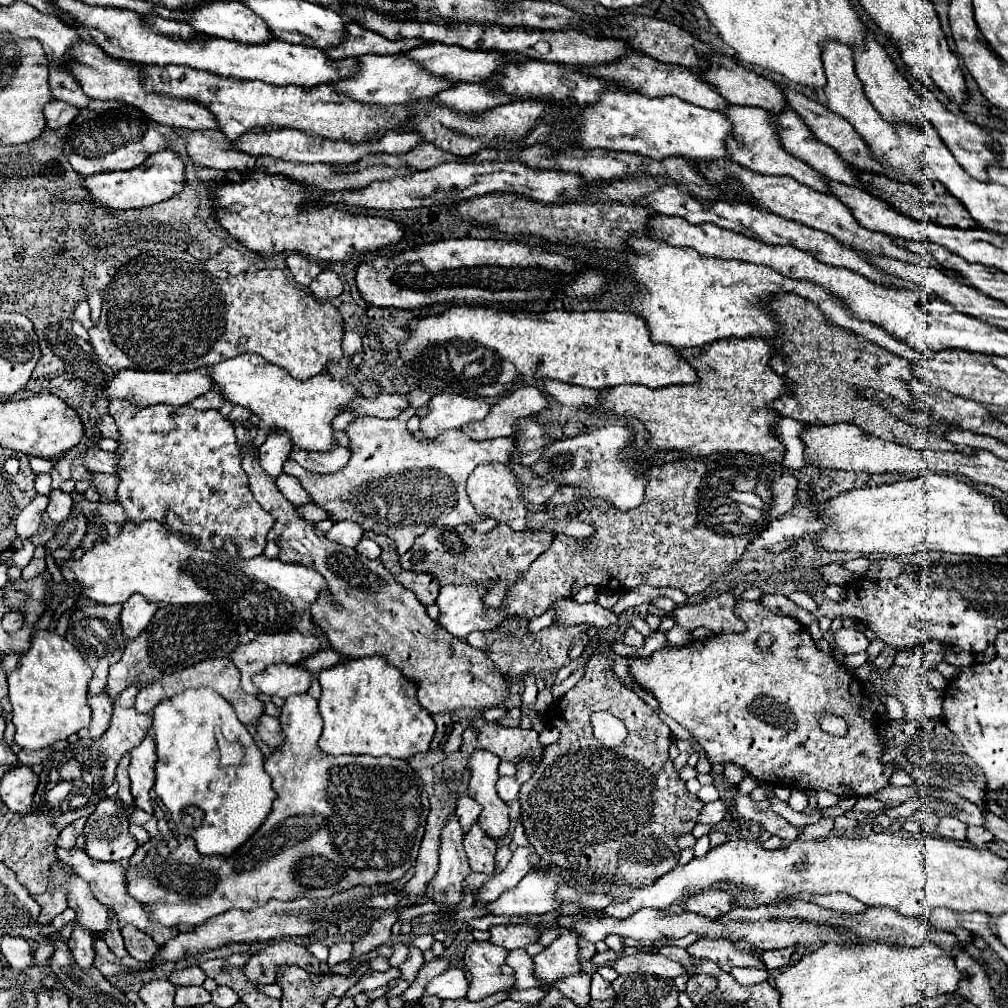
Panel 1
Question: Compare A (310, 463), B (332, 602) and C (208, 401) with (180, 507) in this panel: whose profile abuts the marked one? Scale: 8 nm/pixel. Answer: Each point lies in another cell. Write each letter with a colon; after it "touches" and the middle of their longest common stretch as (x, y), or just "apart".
A: apart
B: touches (249, 484)
C: touches (202, 409)

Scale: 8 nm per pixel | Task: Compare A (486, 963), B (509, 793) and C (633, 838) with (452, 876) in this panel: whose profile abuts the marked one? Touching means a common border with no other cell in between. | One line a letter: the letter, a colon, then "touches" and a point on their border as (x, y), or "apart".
A: apart
B: apart
C: apart

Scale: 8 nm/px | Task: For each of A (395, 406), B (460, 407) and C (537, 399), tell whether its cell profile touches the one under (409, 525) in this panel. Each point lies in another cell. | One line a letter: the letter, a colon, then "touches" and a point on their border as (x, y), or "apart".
A: touches (384, 418)
B: touches (442, 433)
C: touches (486, 439)

